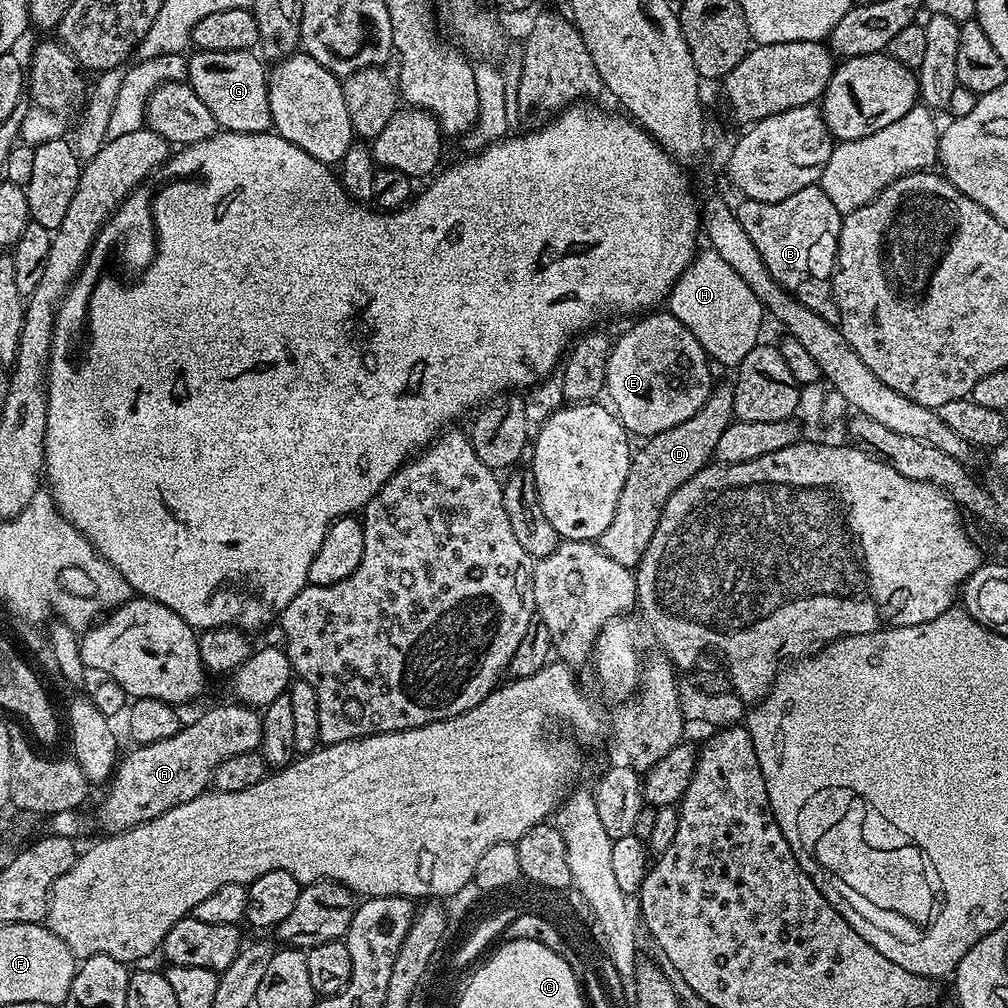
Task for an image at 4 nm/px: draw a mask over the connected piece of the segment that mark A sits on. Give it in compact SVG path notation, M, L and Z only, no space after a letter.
M231 703L206 709L189 728L188 725L181 727L180 732L174 734L174 738L164 738L162 742L129 747L129 752L119 757L114 779L110 784L112 789L96 812L97 818L100 819L101 833L117 836L120 832L129 832L140 824L166 814L166 810L174 810L174 806L182 806L182 802L198 798L203 792L209 791L213 774L226 758L234 754L257 751L262 738L261 713L257 709L248 707L247 704Z

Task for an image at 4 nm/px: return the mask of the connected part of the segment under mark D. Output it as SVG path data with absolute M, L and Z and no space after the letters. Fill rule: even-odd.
M717 383L708 401L694 415L686 418L686 422L678 422L678 426L670 430L662 430L647 437L641 443L644 445L633 451L630 474L626 474L626 486L622 486L614 518L610 521L610 526L602 530L598 541L600 549L614 558L614 562L622 562L622 566L631 569L639 564L642 554L646 554L646 546L650 546L650 538L654 538L654 530L658 530L660 515L670 494L694 478L694 474L709 467L710 461L715 457L718 438L722 438L729 424L733 423L733 406L733 385Z

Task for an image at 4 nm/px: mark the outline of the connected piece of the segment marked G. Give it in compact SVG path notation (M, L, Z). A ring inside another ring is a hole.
M196 50L187 57L186 81L202 98L206 110L214 114L217 125L225 132L254 134L272 128L270 98L268 97L268 72L265 61L252 50Z

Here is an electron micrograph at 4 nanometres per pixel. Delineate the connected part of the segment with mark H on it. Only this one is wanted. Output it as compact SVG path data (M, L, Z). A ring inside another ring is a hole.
M711 250L701 251L696 259L678 278L678 282L668 293L667 311L672 313L702 346L709 361L738 366L750 350L758 347L760 327L766 321L766 313L754 290L734 274L731 266L726 266L723 258Z

